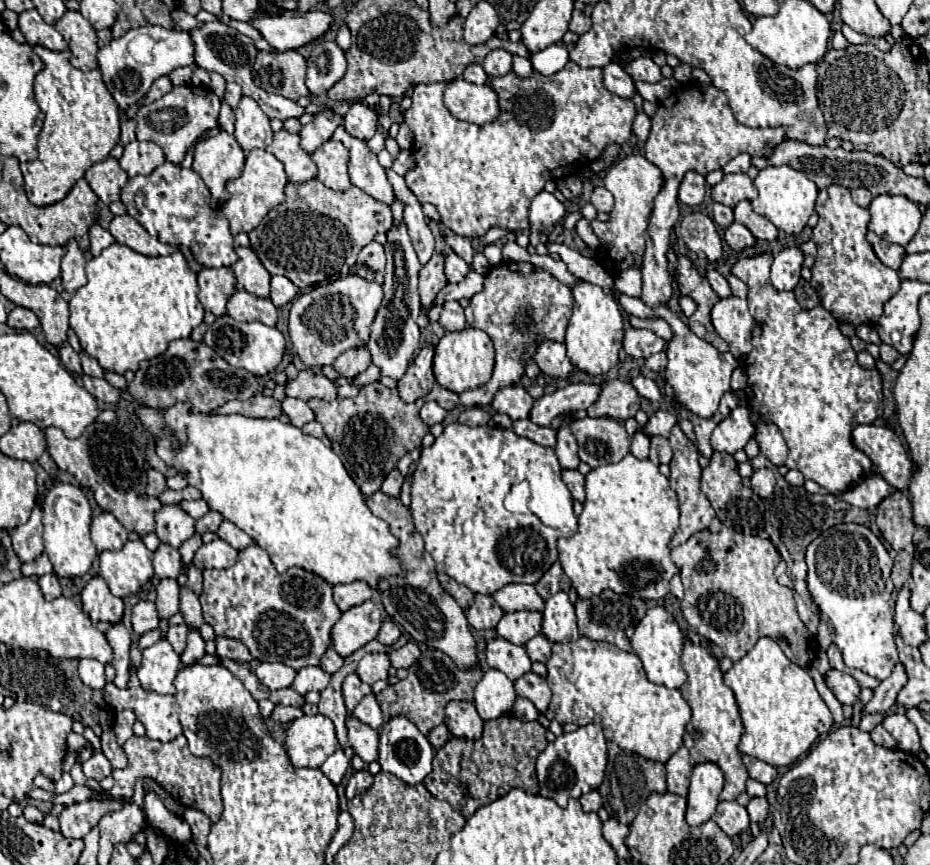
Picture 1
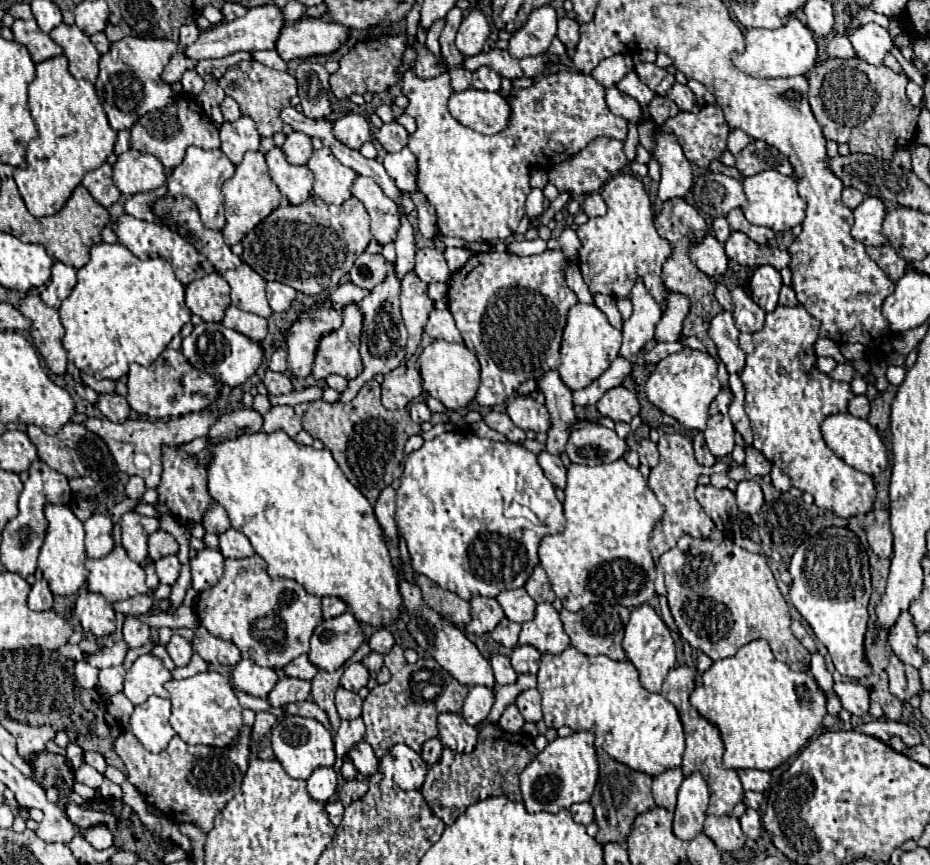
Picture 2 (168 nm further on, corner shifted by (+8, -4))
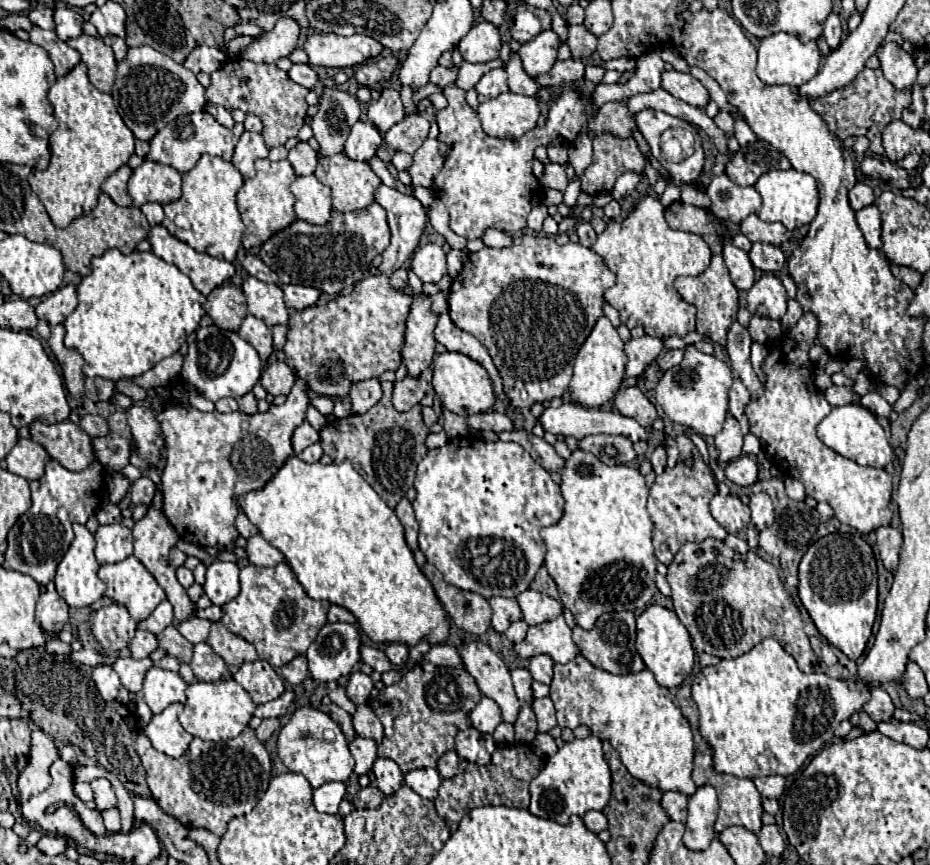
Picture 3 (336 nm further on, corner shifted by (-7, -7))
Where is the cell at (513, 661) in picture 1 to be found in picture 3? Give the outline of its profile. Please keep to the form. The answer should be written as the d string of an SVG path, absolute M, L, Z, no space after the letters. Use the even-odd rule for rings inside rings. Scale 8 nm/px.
M518 667L518 669L512 671L512 681L514 681L514 689L516 689L518 699L522 703L532 703L532 689L530 689L532 675L526 669Z

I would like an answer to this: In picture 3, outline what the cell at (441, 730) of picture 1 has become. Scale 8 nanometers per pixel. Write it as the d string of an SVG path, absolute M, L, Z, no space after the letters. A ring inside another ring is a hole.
M446 751L440 759L438 759L438 773L446 779L446 777L452 777L452 775L456 775L456 769L458 769L458 755L456 755L456 751Z

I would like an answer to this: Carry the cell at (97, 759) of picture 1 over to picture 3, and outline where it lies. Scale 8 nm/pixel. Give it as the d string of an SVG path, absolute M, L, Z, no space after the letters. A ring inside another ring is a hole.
M100 777L100 779L94 779L90 785L94 789L94 801L96 801L98 811L108 809L108 807L112 807L116 803L116 795L114 795L114 789L112 789L108 779Z

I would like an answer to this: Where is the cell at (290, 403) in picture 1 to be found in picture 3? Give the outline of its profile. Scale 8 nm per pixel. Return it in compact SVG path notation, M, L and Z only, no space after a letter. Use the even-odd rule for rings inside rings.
M304 421L296 431L294 431L294 435L292 435L292 447L294 447L294 453L298 455L298 453L302 453L308 445L312 445L312 443L316 443L320 437L318 437L318 431L308 423L308 421Z

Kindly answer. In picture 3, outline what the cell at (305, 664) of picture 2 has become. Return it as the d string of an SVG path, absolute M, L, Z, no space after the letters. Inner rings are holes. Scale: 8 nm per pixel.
M304 655L292 659L292 663L286 663L286 665L280 667L278 671L282 673L282 677L284 677L286 681L290 681L290 683L294 683L294 685L300 685L300 683L304 683L304 681L310 677L308 661L306 661Z

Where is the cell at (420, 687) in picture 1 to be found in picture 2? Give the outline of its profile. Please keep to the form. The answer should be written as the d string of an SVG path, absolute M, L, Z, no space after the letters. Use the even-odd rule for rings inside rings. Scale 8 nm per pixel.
M395 646L389 654L385 654L385 666L391 672L391 680L387 684L375 686L369 692L369 696L365 698L365 702L363 702L363 722L367 726L365 742L371 744L371 748L375 750L375 756L377 758L385 756L385 752L389 752L389 748L393 748L393 744L407 744L417 754L421 754L421 746L429 738L435 738L437 736L437 716L441 712L459 714L469 688L463 686L463 684L459 684L449 672L445 672L435 658L419 658L415 664L409 664L405 660L403 650L399 646Z

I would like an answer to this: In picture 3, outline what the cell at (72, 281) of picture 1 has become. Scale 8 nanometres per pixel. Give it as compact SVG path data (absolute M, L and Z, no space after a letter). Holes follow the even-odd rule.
M68 283L54 291L54 297L46 297L38 307L36 315L38 319L44 319L48 323L62 323L78 305L78 295L76 295L76 285Z

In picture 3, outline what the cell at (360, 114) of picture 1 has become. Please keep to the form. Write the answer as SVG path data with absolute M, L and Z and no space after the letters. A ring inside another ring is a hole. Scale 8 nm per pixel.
M358 121L346 139L344 153L356 161L370 161L376 155L380 143L382 143L380 131L370 121Z

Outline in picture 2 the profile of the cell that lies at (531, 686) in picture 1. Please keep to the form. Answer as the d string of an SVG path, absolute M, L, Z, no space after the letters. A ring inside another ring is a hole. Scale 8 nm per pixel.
M531 688L531 690L525 690L517 696L517 708L521 712L521 716L525 718L525 722L539 722L543 718L541 714L541 694L539 690Z

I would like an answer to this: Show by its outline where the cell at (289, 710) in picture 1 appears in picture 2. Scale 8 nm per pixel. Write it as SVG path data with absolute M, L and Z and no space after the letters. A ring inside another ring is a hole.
M257 712L255 724L253 724L253 732L259 734L259 736L263 736L263 734L267 734L273 728L275 722L277 722L277 718L271 712Z

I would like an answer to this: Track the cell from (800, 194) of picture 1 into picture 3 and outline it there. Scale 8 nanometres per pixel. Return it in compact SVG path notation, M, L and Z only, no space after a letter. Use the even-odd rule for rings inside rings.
M796 169L768 171L756 181L754 189L762 195L762 209L758 217L764 221L780 221L790 231L794 231L802 225L808 225L816 217L818 189L816 189L816 181L808 173L800 173Z

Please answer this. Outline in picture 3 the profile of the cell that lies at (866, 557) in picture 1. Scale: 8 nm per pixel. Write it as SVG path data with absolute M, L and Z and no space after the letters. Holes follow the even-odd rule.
M832 533L818 539L800 561L798 595L818 631L838 647L848 659L856 661L872 635L878 611L876 559L872 547L852 533Z

